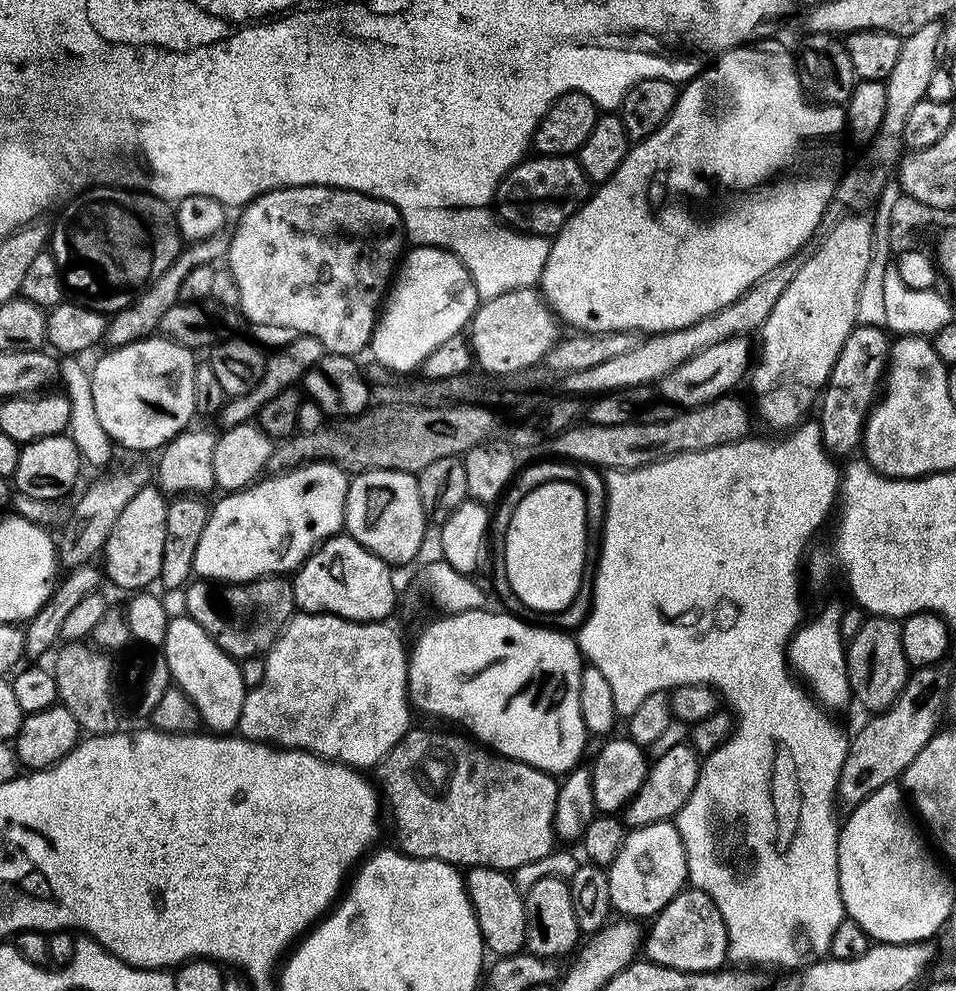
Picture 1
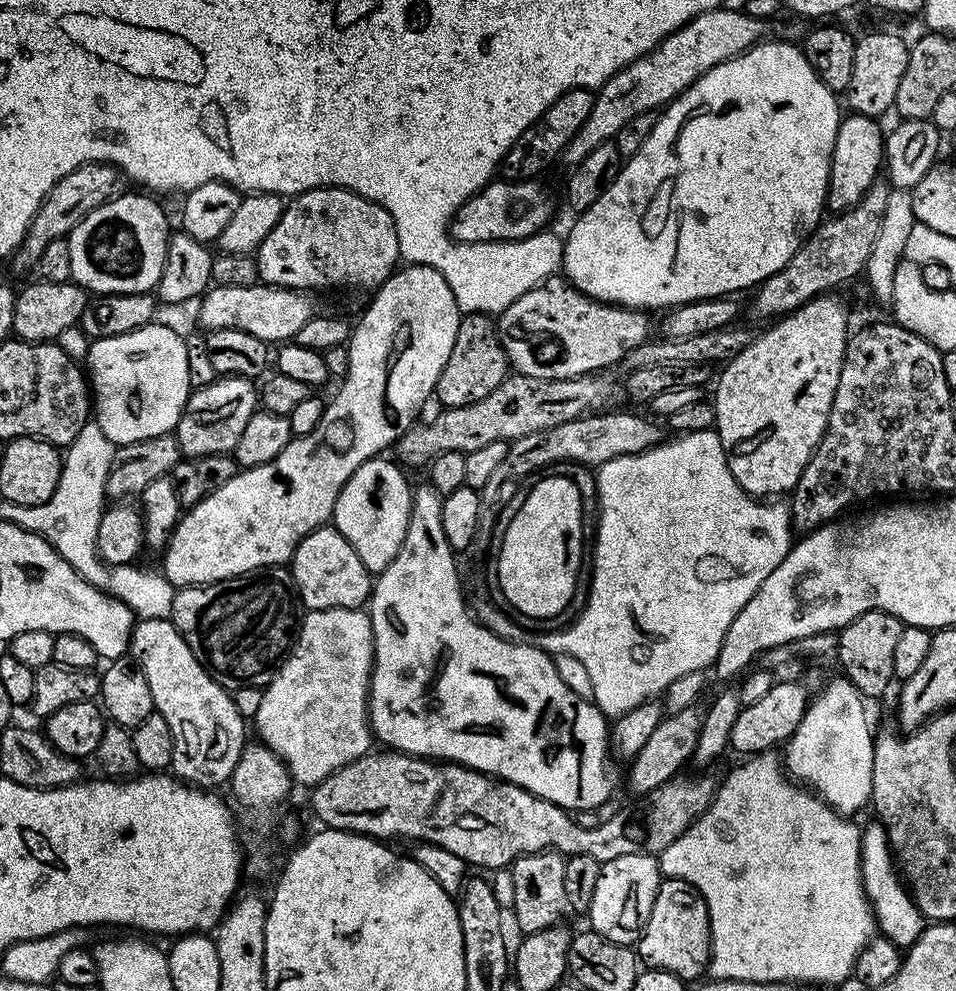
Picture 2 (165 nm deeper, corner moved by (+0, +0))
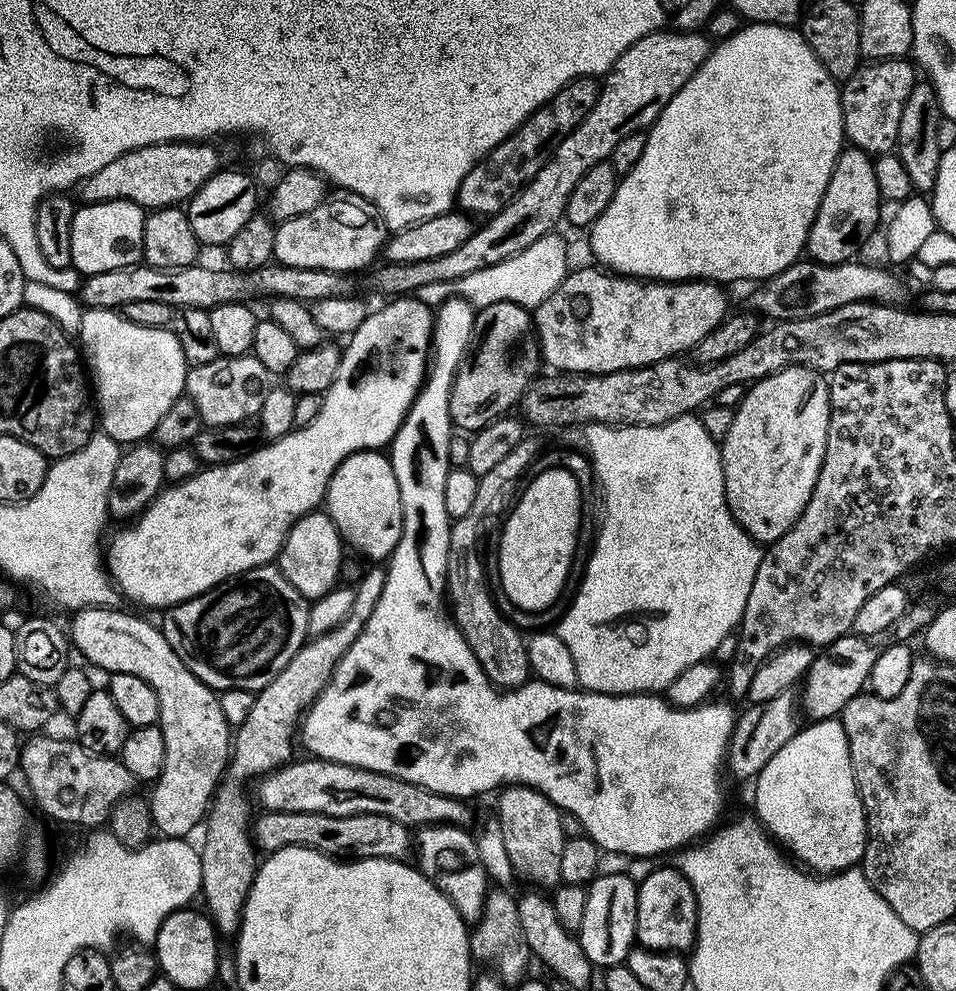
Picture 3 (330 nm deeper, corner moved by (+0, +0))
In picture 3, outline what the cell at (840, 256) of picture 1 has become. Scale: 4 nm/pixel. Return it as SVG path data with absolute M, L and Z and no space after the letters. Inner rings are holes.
M789 364L782 371L755 381L745 391L744 401L736 405L730 430L726 430L720 444L724 497L732 517L757 544L767 546L782 538L782 534L786 534L786 530L790 530L790 526L794 526L806 510L826 454L826 434L831 413L825 373L800 364Z

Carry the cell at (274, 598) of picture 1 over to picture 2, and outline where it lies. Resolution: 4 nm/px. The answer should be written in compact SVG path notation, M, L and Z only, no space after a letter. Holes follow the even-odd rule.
M264 570L259 574L231 576L228 580L215 580L212 584L194 584L191 588L176 589L170 617L172 625L182 634L186 646L190 646L201 664L221 681L237 680L235 683L240 686L259 681L256 679L267 668L275 669L283 661L294 643L294 633L298 628L298 604L294 599L294 588L287 579L284 581L274 573Z

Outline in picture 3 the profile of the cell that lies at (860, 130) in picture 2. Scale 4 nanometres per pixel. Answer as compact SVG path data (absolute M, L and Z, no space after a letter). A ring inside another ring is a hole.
M845 147L834 162L826 194L818 206L812 228L808 231L806 256L818 264L846 264L872 236L880 220L882 201L878 181L874 178L874 160L860 148Z

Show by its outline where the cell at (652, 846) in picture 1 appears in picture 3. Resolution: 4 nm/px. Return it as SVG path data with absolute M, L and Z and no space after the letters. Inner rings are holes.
M623 871L604 875L597 875L587 885L586 915L582 918L578 933L582 950L586 950L586 958L590 958L592 965L600 970L623 965L636 944L637 881L631 880Z

